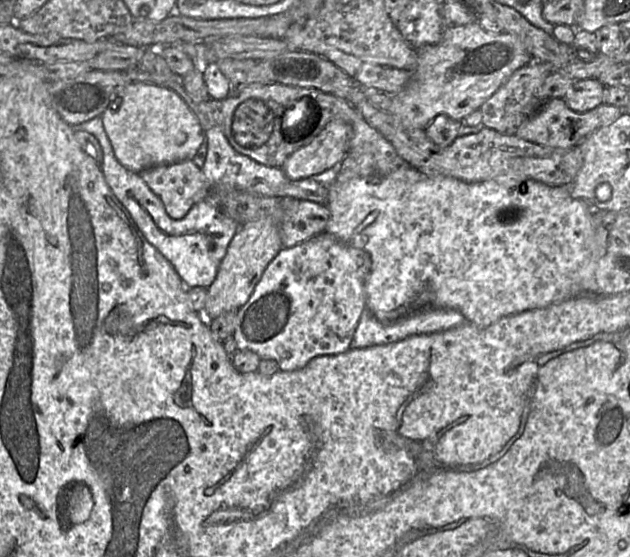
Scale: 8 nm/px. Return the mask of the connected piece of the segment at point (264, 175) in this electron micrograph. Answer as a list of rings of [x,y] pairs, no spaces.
[[[220,127],[210,128],[204,131],[204,135],[207,141],[207,154],[201,171],[210,182],[213,191],[241,191],[258,196],[291,197],[323,205],[327,204],[329,195],[328,187],[314,178],[291,180],[279,167],[260,164],[238,153],[229,144]]]

